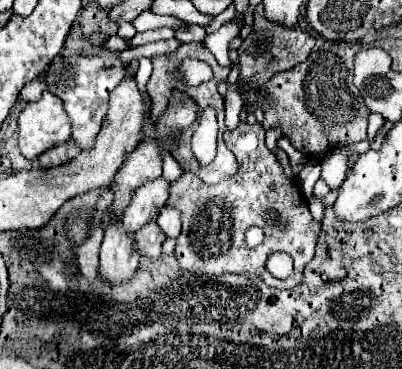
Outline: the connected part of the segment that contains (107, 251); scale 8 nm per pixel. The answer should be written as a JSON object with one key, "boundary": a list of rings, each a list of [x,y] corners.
{"boundary":[[[118,221],[108,225],[102,247],[100,247],[100,267],[98,273],[106,283],[126,283],[134,277],[138,269],[140,255],[132,251],[134,239],[124,233]]]}

